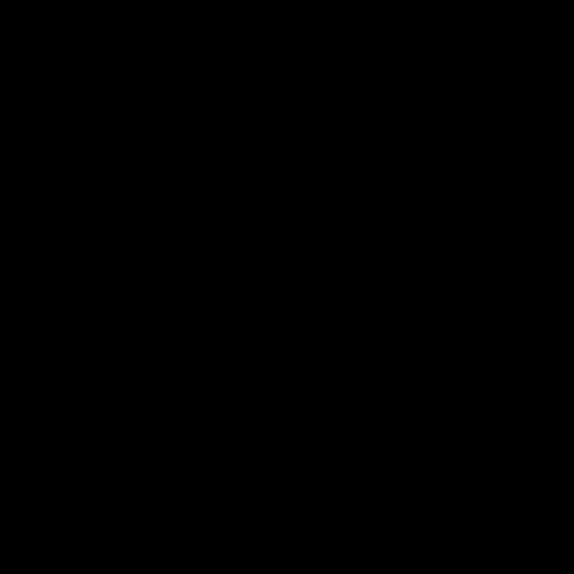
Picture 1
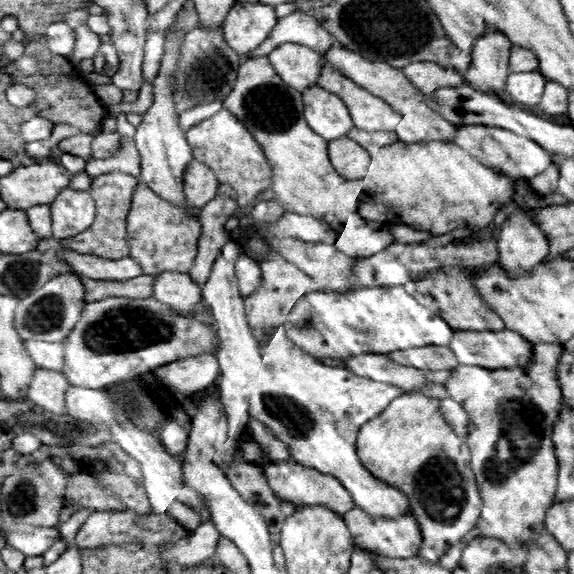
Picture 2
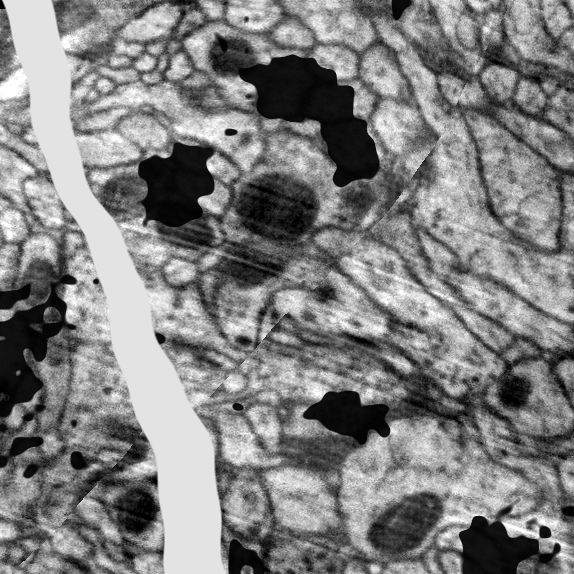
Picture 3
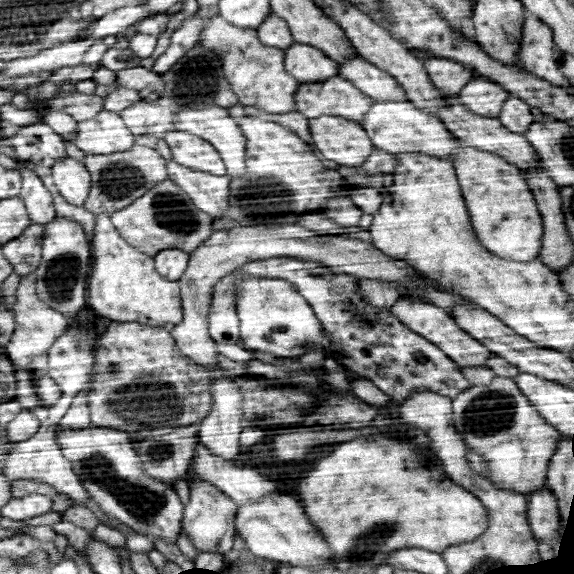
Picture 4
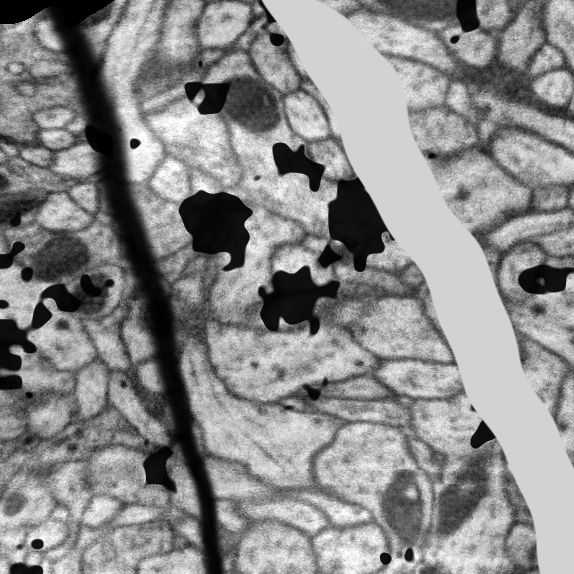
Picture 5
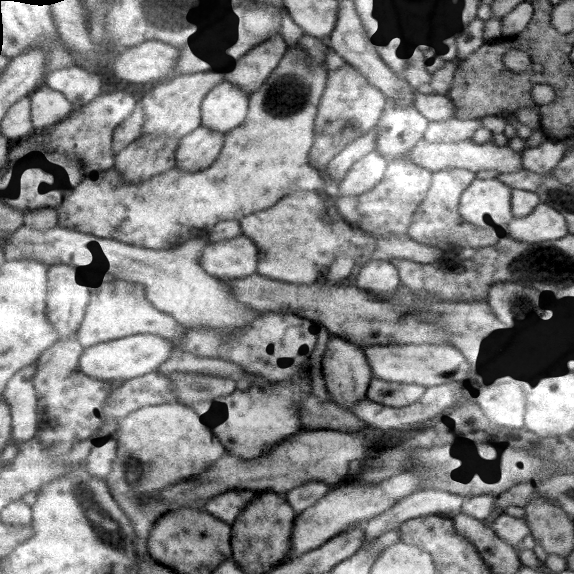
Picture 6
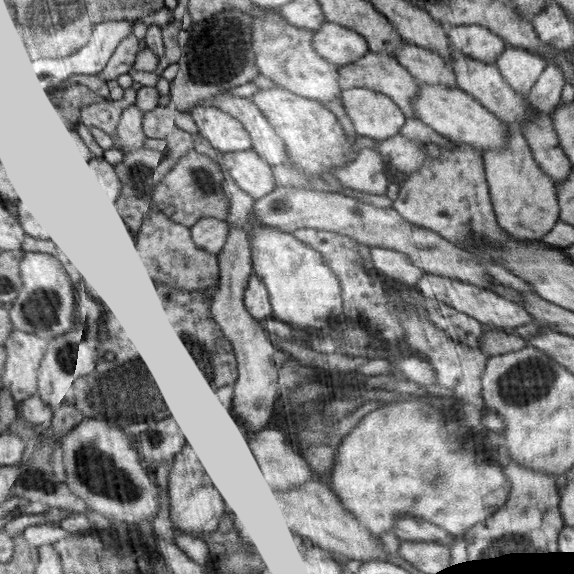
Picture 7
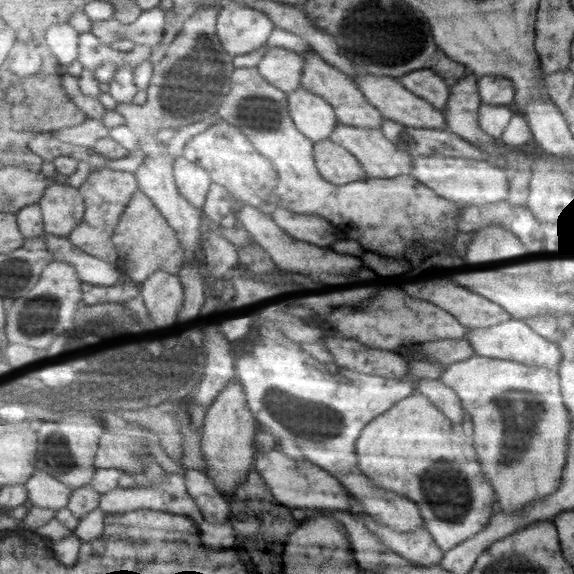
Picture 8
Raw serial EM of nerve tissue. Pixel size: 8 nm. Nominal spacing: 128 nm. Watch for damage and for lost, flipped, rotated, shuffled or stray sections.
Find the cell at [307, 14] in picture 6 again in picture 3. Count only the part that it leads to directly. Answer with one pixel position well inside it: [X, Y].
[251, 9]

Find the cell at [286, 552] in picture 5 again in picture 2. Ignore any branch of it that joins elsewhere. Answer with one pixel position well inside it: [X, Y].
[319, 548]

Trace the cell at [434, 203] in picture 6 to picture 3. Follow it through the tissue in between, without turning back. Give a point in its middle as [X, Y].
[120, 193]

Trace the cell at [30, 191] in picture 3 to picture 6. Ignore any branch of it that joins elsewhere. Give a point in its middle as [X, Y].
[484, 204]

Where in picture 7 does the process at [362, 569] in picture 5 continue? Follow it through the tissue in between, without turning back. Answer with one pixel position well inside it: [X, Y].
[431, 558]

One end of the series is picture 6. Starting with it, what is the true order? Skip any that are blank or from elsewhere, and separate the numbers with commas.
6, 5, 2, 8, 7, 4, 3

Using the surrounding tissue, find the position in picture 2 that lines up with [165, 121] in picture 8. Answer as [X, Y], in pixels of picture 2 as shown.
[171, 118]

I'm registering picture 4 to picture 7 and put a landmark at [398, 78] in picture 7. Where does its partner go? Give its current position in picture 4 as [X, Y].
[368, 107]

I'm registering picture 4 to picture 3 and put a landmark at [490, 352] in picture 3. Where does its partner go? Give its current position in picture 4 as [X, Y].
[463, 372]

